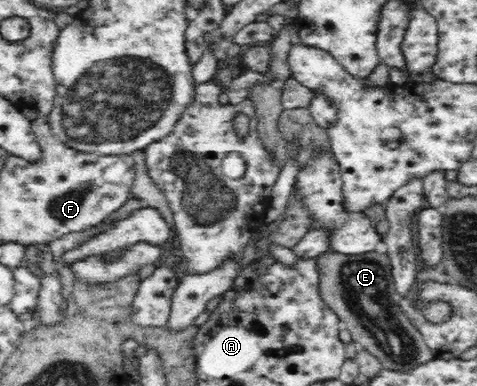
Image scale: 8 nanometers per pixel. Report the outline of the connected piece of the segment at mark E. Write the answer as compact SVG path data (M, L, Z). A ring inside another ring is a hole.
M376 251L368 252L368 254L360 253L358 256L346 256L330 252L320 255L318 259L320 279L322 279L322 284L320 284L322 298L341 318L343 327L349 330L358 347L377 356L384 368L392 370L410 370L422 362L433 359L432 349L426 344L423 334L398 303L396 280L387 254L380 254Z

